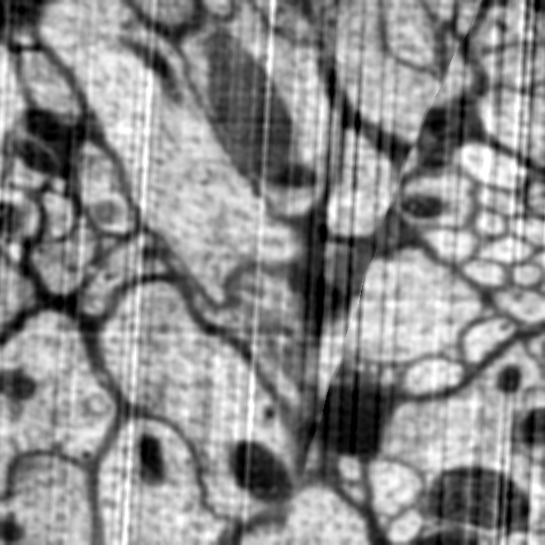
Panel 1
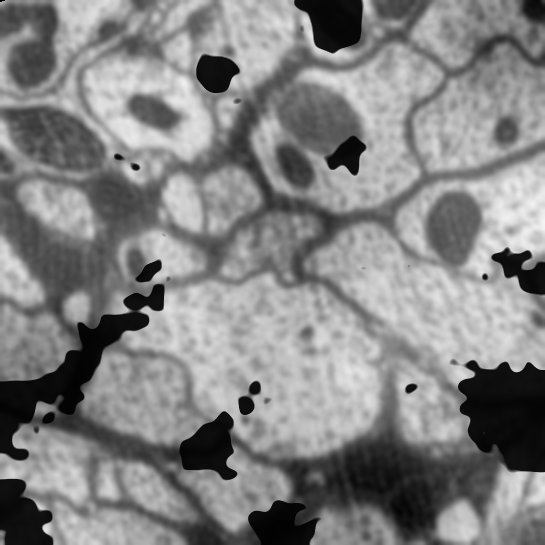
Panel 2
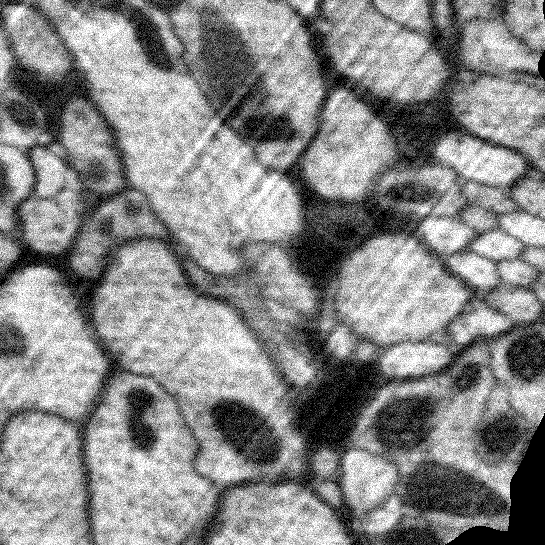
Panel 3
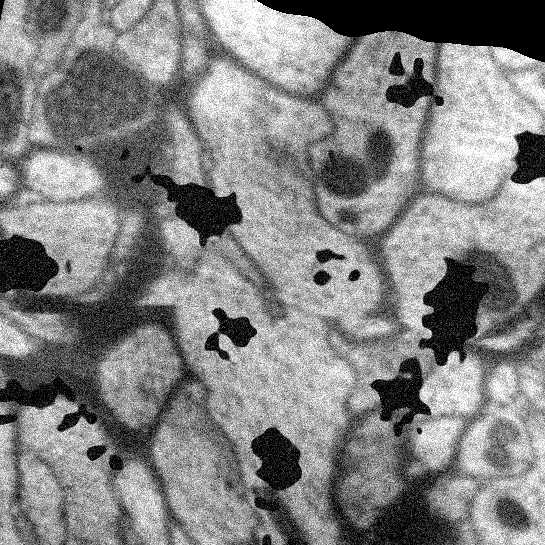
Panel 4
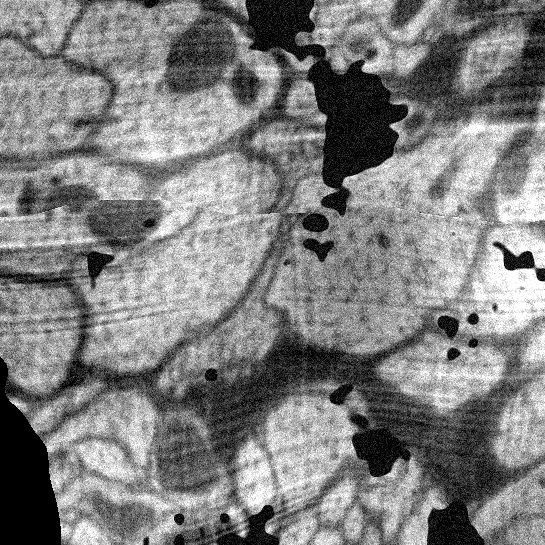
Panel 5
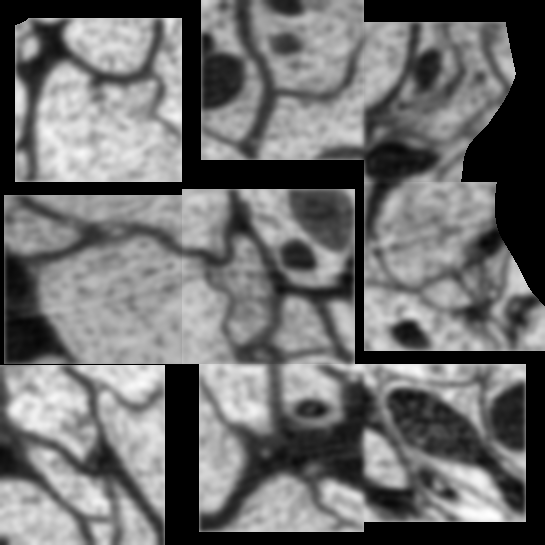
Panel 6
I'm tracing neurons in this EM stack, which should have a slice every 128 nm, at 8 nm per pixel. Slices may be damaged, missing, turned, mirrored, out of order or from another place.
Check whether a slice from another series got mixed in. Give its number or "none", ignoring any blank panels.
none

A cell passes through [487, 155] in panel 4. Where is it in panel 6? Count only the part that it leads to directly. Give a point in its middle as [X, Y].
[312, 12]

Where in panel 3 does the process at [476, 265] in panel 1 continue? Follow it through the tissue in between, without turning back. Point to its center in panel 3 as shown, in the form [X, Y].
[480, 272]

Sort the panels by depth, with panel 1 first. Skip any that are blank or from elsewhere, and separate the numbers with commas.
1, 3, 4, 5, 2, 6

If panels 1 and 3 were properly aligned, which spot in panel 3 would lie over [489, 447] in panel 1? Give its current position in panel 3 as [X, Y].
[455, 436]

